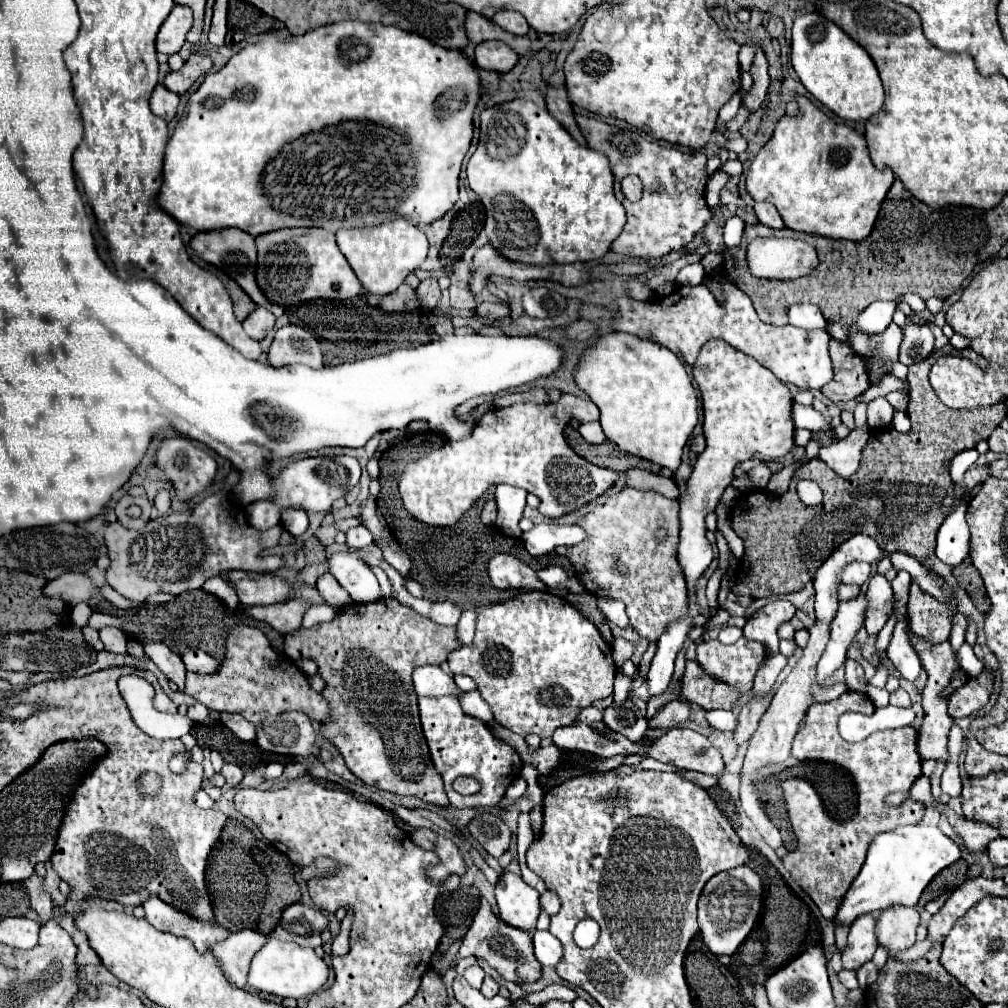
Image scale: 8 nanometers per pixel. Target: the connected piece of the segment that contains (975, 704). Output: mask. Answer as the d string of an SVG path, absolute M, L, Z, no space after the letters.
M983 670L983 674L975 680L969 680L965 686L961 686L959 690L955 690L949 698L949 714L953 718L963 718L963 716L971 716L973 712L977 712L979 708L983 708L989 700L993 688L993 676Z

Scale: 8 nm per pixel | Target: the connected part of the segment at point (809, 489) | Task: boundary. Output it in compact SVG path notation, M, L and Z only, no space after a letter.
M801 480L797 484L797 492L799 492L799 498L807 504L807 506L817 506L821 502L821 490L817 488L815 482L809 482L809 480Z

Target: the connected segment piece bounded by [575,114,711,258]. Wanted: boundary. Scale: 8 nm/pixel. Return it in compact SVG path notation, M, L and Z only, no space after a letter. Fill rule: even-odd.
M577 114L575 116L589 148L603 152L611 162L611 172L615 176L615 196L627 210L627 224L617 240L611 244L613 252L627 256L663 256L671 250L681 250L691 238L711 220L711 212L703 200L705 184L709 180L705 172L705 154L701 152L681 152L669 146L661 146L657 142L645 140L639 130L627 122L609 124L603 120L595 120L591 116ZM637 174L643 182L643 196L637 202L629 202L623 198L619 190L621 178ZM659 178L663 184L663 192L653 194L651 184Z

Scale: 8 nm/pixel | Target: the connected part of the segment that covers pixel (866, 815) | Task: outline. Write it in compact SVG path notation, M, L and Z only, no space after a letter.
M845 692L837 700L813 704L807 710L805 722L799 726L799 732L793 742L793 756L799 762L821 760L833 762L847 770L857 790L855 814L847 814L847 820L843 818L843 822L834 820L825 812L820 796L817 796L809 782L799 778L783 782L787 814L797 836L797 848L783 858L783 864L793 876L793 880L811 896L811 900L817 904L817 908L827 920L835 920L837 910L847 894L847 888L851 888L865 862L867 848L873 838L901 824L917 824L925 810L923 804L917 804L909 798L901 806L889 806L885 802L887 794L909 792L911 784L921 776L921 758L917 754L917 730L913 730L911 726L897 730L879 730L867 736L865 740L857 740L861 742L855 744L849 744L849 740L845 742L845 734L837 732L837 720L841 714L861 712L871 716L873 710L873 702L859 692Z

